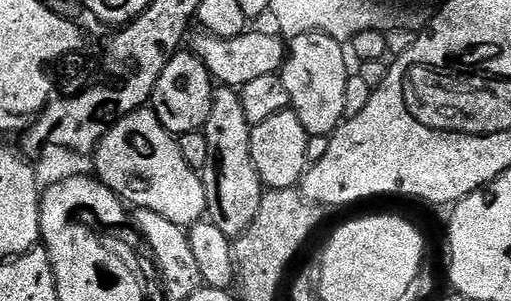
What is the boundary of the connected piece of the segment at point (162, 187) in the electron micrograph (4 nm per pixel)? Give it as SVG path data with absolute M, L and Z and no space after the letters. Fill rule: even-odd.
M142 107L133 113L128 113L125 117L114 120L105 132L105 137L96 147L96 157L97 180L103 182L110 191L128 202L130 206L155 211L163 215L163 219L171 219L171 223L186 227L194 225L206 216L207 195L202 174L196 169L187 167L187 159L183 159L183 151L179 151L177 146L177 137L168 133L159 123L157 114L148 108Z

